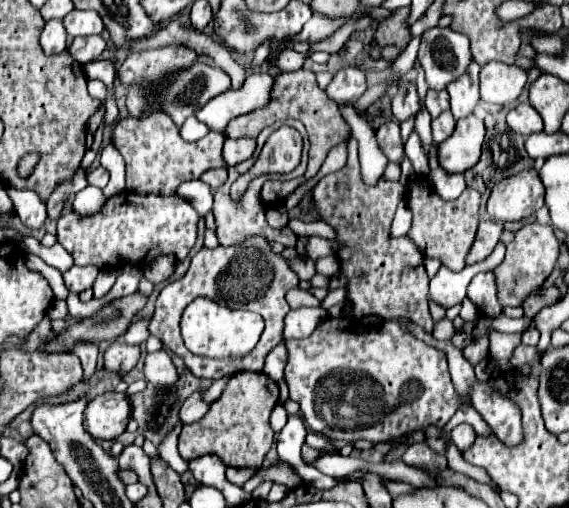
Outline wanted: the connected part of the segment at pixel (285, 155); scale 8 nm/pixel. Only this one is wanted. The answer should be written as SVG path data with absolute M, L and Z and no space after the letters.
M281 126L279 130L275 130L261 154L259 154L259 160L255 162L255 166L251 168L251 172L247 172L245 176L241 176L231 192L233 192L233 198L239 200L239 196L243 194L243 190L247 188L249 180L257 174L263 174L263 172L291 172L297 164L299 164L299 158L301 158L301 148L303 148L303 142L301 142L301 134L295 130L295 128L289 128L289 126Z

